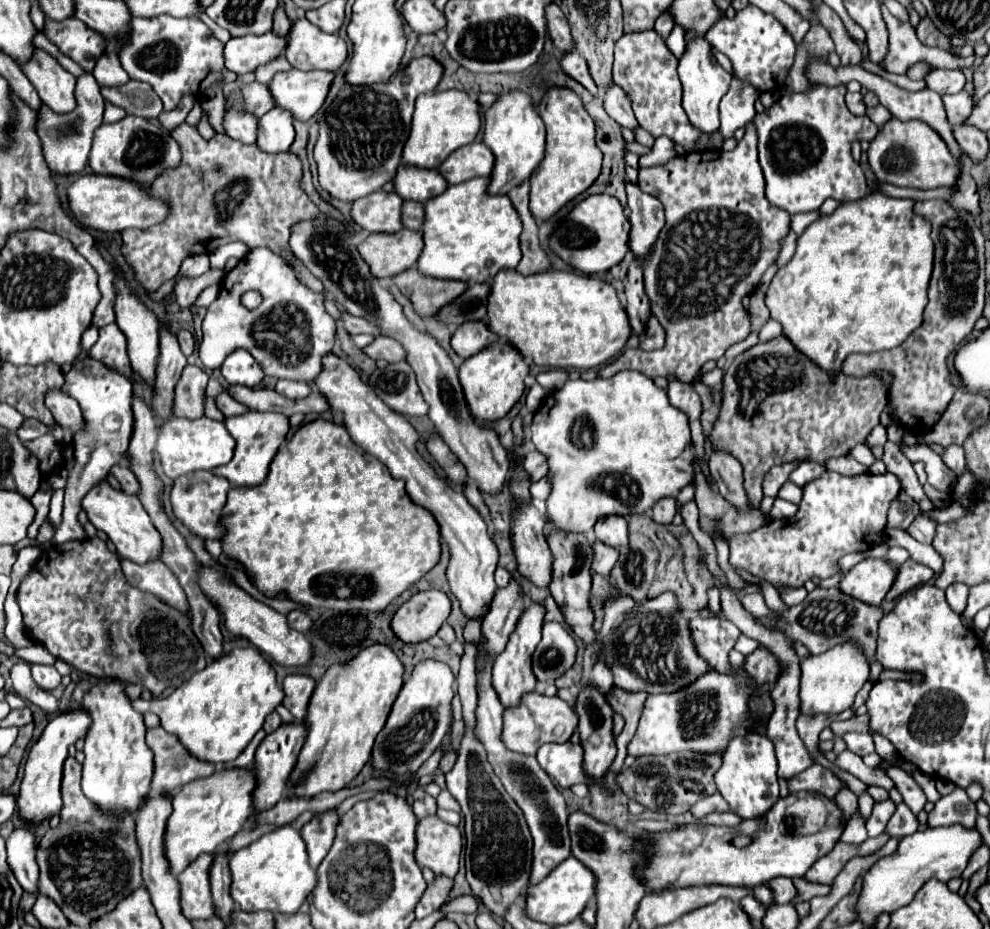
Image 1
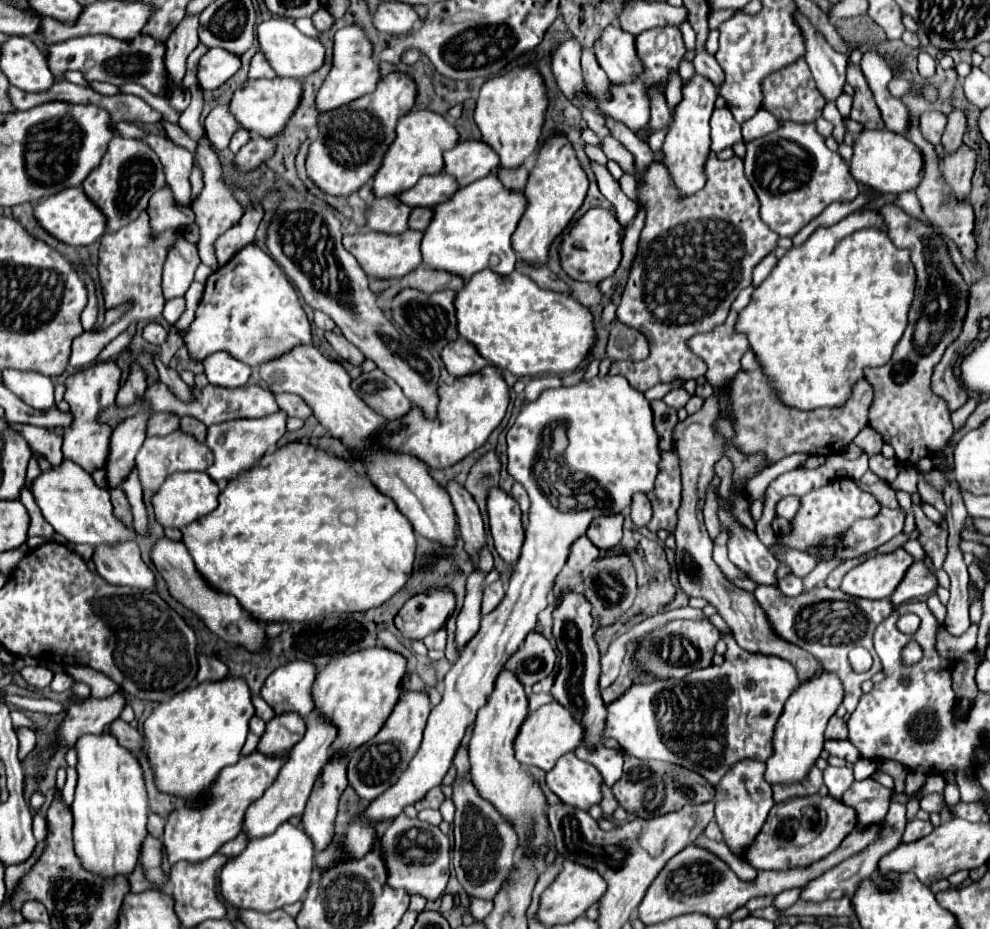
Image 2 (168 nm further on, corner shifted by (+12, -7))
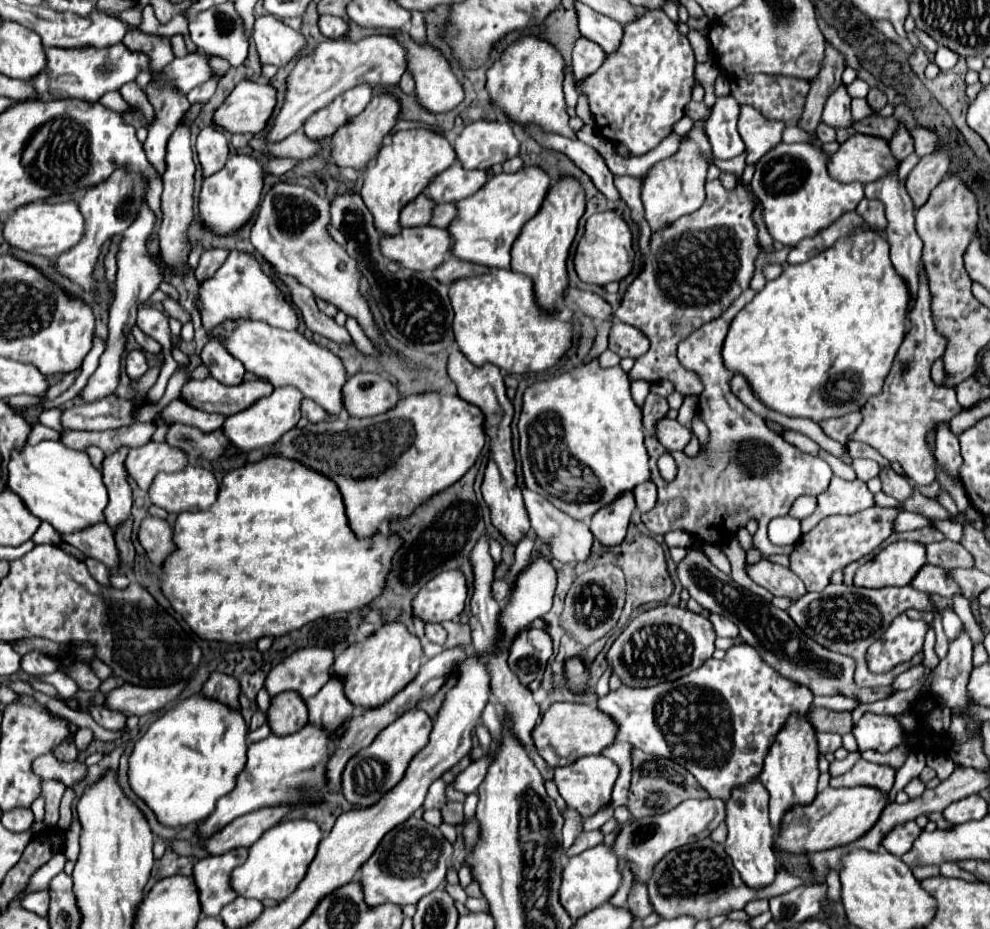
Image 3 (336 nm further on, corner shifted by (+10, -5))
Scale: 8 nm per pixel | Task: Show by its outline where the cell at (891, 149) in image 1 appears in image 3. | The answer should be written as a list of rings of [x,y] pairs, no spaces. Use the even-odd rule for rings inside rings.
[[[850,135],[836,153],[828,157],[828,173],[842,183],[872,183],[896,167],[888,141],[868,135]]]

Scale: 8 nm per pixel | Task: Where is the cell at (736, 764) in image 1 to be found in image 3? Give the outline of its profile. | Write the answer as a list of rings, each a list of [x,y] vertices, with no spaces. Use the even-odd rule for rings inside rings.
[[[756,779],[752,785],[744,789],[736,789],[732,797],[726,801],[726,825],[728,839],[724,843],[726,853],[732,857],[734,867],[738,869],[742,881],[750,889],[764,889],[774,883],[778,871],[778,859],[772,851],[772,827],[768,819],[768,791]]]

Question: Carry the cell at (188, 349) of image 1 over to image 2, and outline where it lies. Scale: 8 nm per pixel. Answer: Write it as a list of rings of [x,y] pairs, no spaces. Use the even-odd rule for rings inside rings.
[[[150,323],[150,325],[144,327],[142,337],[152,345],[162,345],[166,341],[166,337],[168,337],[168,331],[160,323]]]

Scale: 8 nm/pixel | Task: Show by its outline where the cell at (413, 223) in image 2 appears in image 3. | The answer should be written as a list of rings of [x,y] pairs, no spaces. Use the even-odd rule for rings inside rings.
[[[440,203],[436,207],[434,217],[432,217],[432,225],[446,229],[452,223],[454,217],[456,217],[456,205],[454,203]]]

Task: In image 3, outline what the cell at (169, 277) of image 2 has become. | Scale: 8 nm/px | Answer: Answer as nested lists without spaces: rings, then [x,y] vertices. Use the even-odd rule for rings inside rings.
[[[178,125],[176,131],[172,133],[172,137],[168,139],[168,147],[166,147],[166,171],[162,175],[162,183],[164,183],[164,191],[160,197],[160,211],[162,211],[162,225],[158,229],[158,237],[160,237],[160,251],[164,253],[164,261],[168,265],[176,267],[176,273],[184,273],[186,271],[186,257],[188,257],[188,241],[186,241],[186,231],[194,219],[192,213],[192,191],[194,191],[194,153],[192,153],[192,145],[190,145],[190,127],[186,125]]]

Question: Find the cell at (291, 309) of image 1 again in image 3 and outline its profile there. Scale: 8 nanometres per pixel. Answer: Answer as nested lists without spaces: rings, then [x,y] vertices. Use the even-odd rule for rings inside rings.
[[[232,251],[224,265],[216,271],[216,275],[200,285],[198,299],[202,301],[202,323],[206,331],[214,329],[216,325],[220,325],[220,321],[226,319],[260,319],[280,329],[298,327],[296,313],[292,305],[284,299],[284,295],[276,289],[274,279],[268,277],[262,271],[260,263],[246,253]]]

